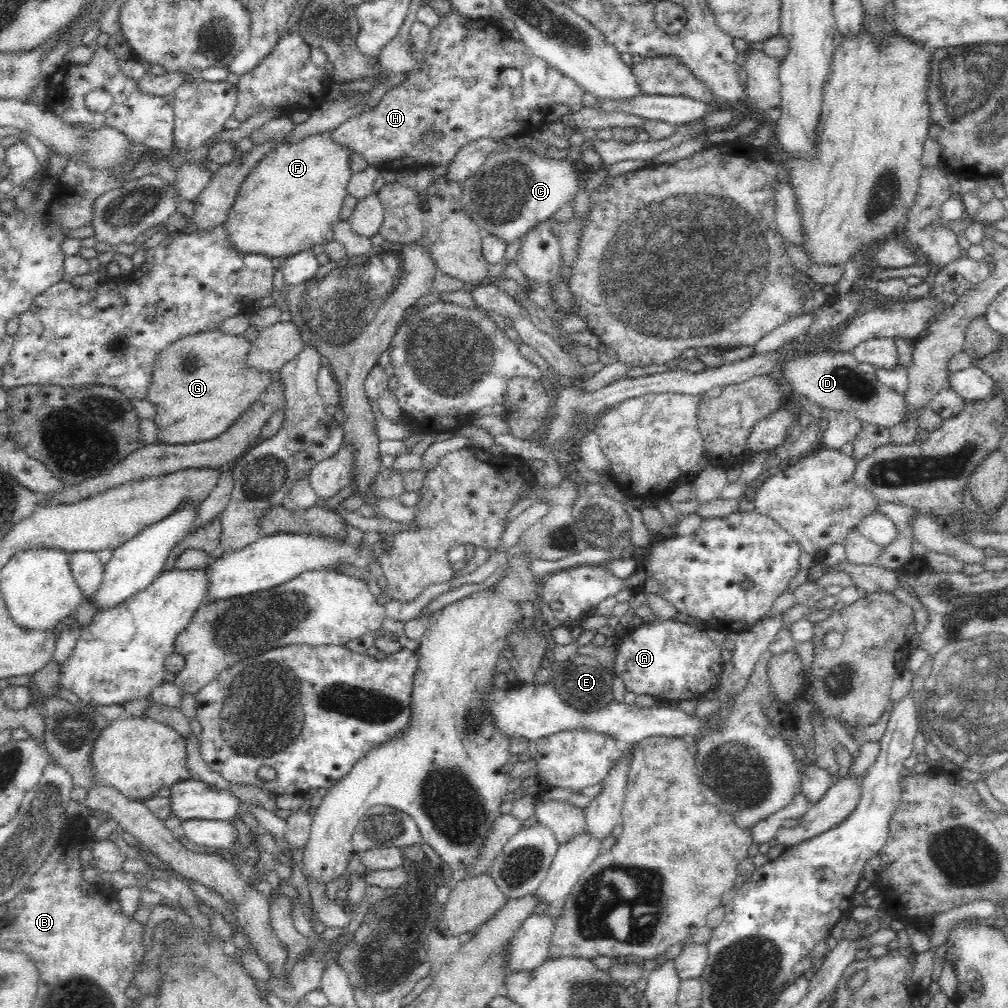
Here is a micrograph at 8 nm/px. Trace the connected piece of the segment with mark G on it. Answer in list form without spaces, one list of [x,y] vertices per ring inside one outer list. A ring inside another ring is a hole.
[[[218,329],[186,334],[176,338],[158,353],[147,399],[154,405],[154,422],[164,444],[190,444],[212,440],[226,432],[238,420],[266,387],[273,381],[272,373],[248,366],[247,356],[252,348],[243,334],[226,334]]]

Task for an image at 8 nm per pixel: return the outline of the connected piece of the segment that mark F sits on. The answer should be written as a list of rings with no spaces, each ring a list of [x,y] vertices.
[[[332,131],[317,133],[294,143],[282,142],[274,147],[246,176],[222,225],[232,247],[242,254],[289,257],[332,242],[334,226],[339,221],[339,212],[347,195],[347,186],[353,174],[350,169],[351,151],[347,146],[334,143]]]

